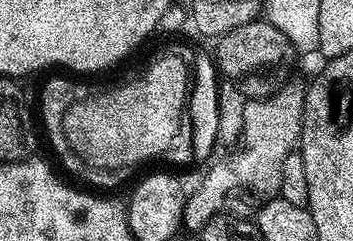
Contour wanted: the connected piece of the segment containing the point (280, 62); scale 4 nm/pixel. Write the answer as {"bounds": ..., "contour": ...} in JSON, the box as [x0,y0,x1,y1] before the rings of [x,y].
{"bounds":[213,17,297,99],"contour":[[[263,17],[233,29],[228,35],[222,36],[218,43],[219,48],[213,51],[213,55],[217,60],[218,70],[226,78],[244,81],[243,79],[249,78],[250,75],[257,74],[262,67],[268,67],[271,70],[267,75],[267,83],[246,84],[245,90],[248,96],[257,99],[265,99],[280,89],[284,82],[283,74],[286,73],[291,58],[296,58],[297,55],[294,45],[287,39],[285,33],[281,33],[280,29],[275,28]]]}

